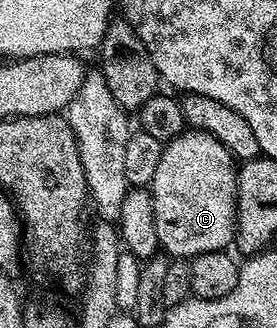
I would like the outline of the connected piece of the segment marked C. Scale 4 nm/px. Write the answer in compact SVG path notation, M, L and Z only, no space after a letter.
M186 129L162 146L159 165L155 165L151 194L155 233L159 233L160 250L164 254L177 261L191 261L196 255L224 251L234 242L237 229L237 169L238 164L228 149L202 131Z

